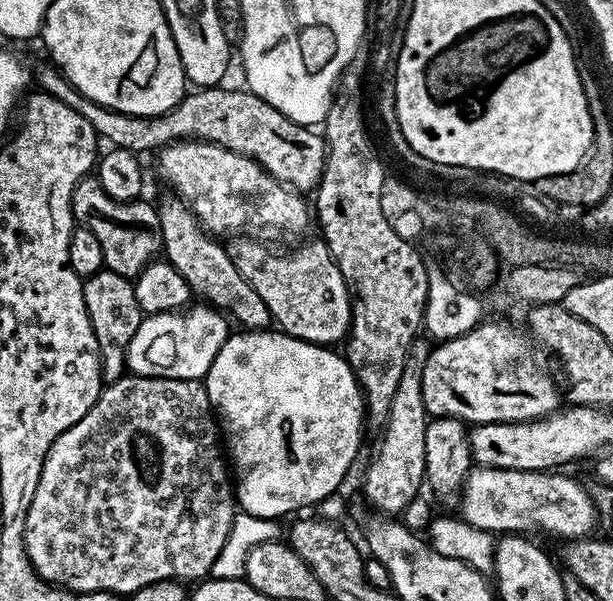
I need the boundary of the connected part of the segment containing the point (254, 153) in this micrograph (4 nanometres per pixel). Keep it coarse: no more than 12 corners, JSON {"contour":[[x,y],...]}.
{"contour":[[51,63],[32,80],[117,149],[210,142],[302,194],[327,162],[323,135],[249,90],[187,93],[168,113],[94,104]]}

